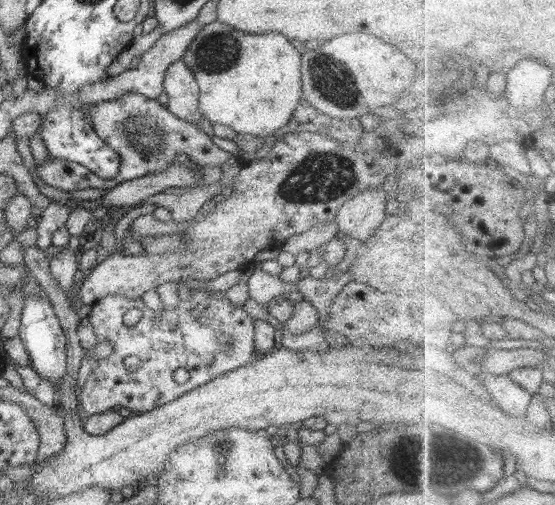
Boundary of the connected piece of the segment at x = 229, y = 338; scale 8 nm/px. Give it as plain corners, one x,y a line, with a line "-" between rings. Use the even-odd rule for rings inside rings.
193,289
189,301
181,300
175,309
165,308
161,313
149,309
141,298
127,299
123,296
107,295
95,302
89,315
90,325
93,325
97,341
111,342
113,352
106,359
98,359
97,368
91,371
85,385
77,391
79,408
89,416
113,410
115,406
146,412
169,404
224,373
261,360
264,354
255,353
257,323
247,315
243,305
233,305
224,297
224,293
225,291
-
131,309
141,310
143,317
134,327
127,327
122,324
122,318
-
131,356
141,360
142,365
138,370
129,371
125,368
124,361
-
177,369
189,372
190,377
185,383
177,383
173,379
173,373

